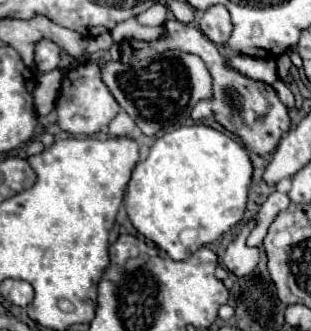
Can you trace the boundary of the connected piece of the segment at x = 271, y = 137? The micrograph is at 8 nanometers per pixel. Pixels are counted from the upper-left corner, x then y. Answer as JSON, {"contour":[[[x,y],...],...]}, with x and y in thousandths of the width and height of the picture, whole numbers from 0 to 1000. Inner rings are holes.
{"contour":[[[543,57],[543,63],[531,63],[531,88],[537,88],[537,100],[498,124],[428,124],[428,118],[389,124],[389,184],[395,190],[447,184],[460,172],[518,160],[531,148],[576,148],[576,154],[640,166],[659,184],[659,196],[685,233],[685,293],[672,305],[640,305],[627,317],[627,329],[614,335],[614,353],[627,366],[640,366],[640,360],[672,360],[672,341],[678,341],[685,360],[704,378],[717,378],[730,396],[762,408],[801,456],[814,456],[826,468],[878,462],[904,408],[923,402],[936,384],[929,329],[904,311],[884,269],[846,245],[820,245],[807,233],[743,208],[730,196],[723,172],[698,154],[698,142],[633,82],[576,69],[569,57]]]}

